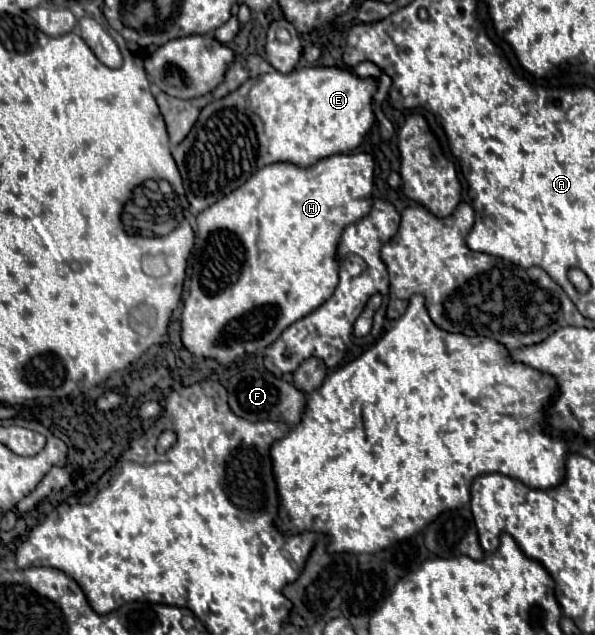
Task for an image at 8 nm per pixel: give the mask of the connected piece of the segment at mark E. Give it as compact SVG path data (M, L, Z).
M336 66L294 68L288 74L268 72L246 80L238 90L226 98L210 102L202 112L190 134L172 148L172 156L184 180L186 198L192 214L200 214L238 186L242 186L258 168L274 162L292 162L296 166L312 166L330 154L352 152L374 124L372 96L378 90L376 78L360 78L354 72Z

